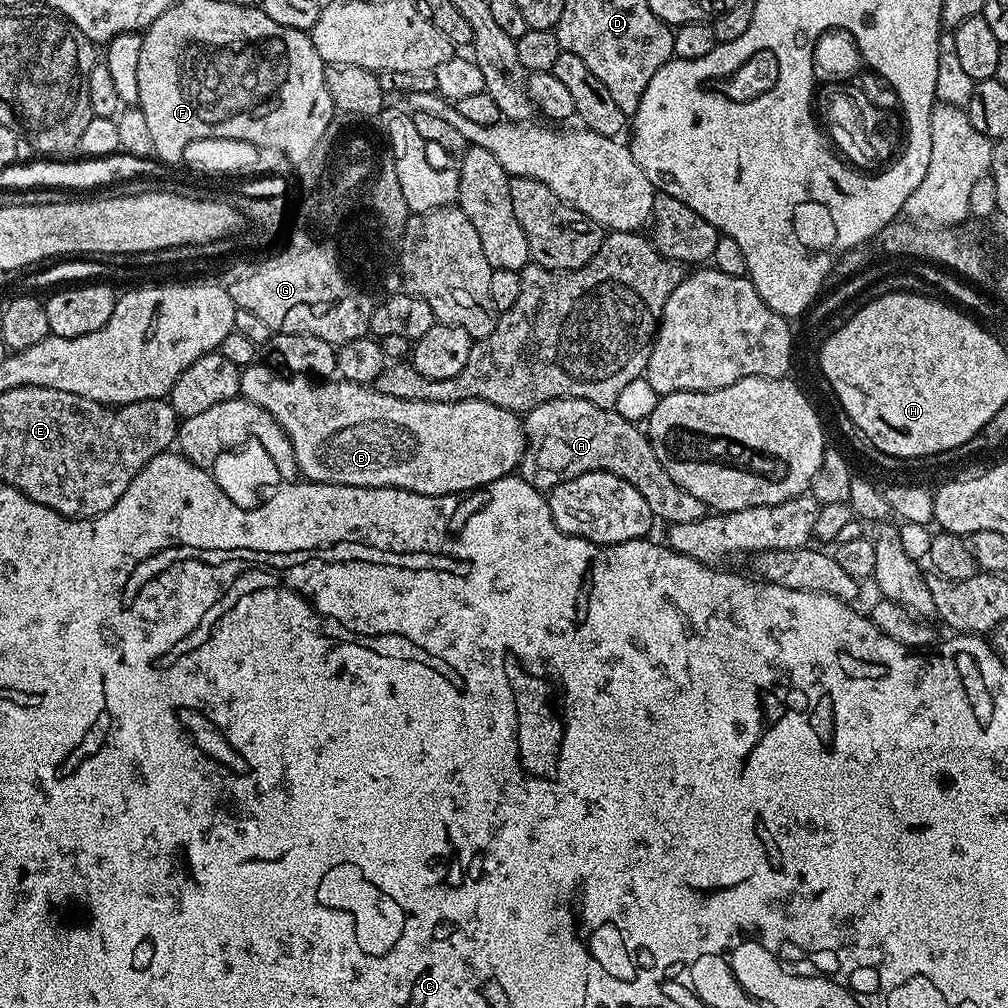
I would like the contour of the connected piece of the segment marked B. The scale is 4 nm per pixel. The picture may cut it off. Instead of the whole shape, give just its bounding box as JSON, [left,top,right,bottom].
[240,362,525,496]

